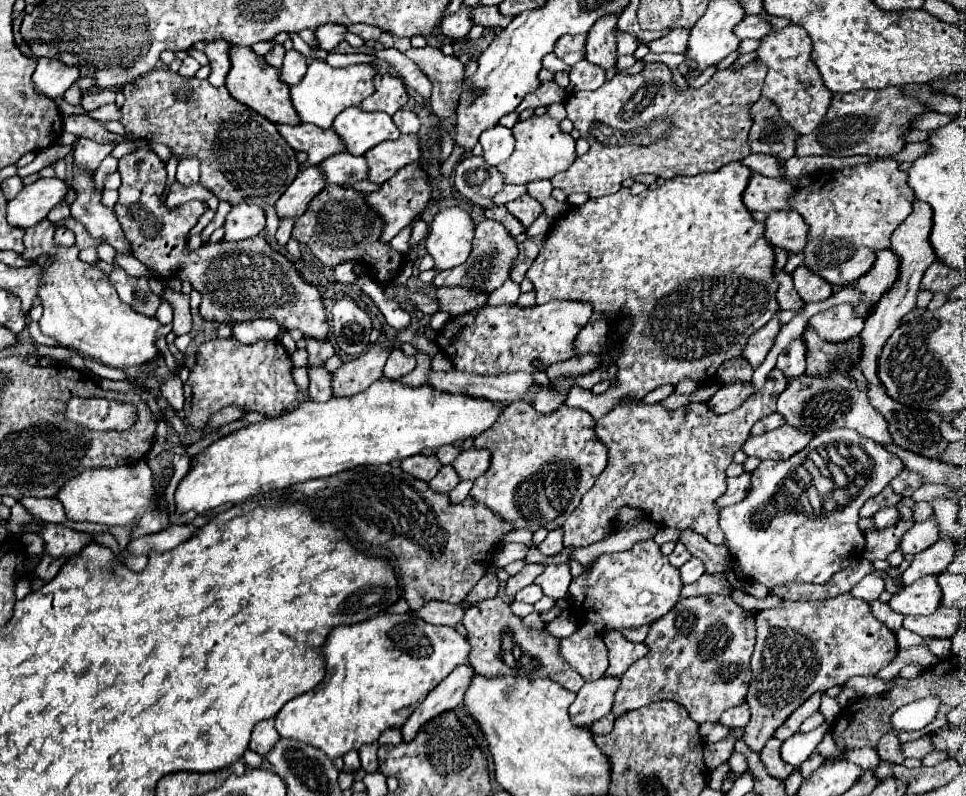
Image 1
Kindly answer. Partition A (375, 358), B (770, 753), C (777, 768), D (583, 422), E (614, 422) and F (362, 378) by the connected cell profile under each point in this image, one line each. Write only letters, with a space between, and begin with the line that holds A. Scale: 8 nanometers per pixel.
A F
B C
D
E

